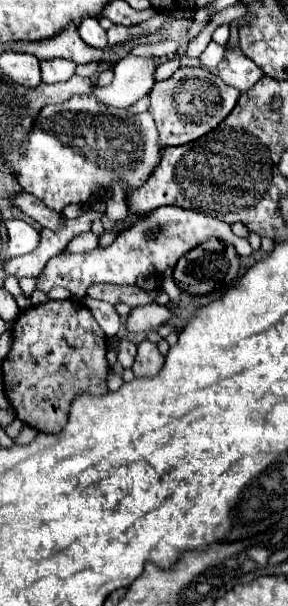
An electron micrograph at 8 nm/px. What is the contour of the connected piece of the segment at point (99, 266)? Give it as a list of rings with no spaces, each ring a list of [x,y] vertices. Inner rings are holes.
[[[160,207],[152,211],[148,217],[136,221],[130,229],[120,233],[112,245],[108,247],[98,247],[92,253],[78,253],[78,255],[68,255],[60,253],[40,273],[36,279],[36,289],[48,293],[52,287],[64,287],[72,295],[86,295],[86,289],[94,283],[114,283],[114,285],[134,285],[140,275],[154,275],[154,273],[164,273],[168,267],[174,267],[178,257],[194,249],[198,243],[202,243],[208,237],[220,237],[222,241],[234,241],[236,251],[244,257],[252,253],[252,247],[246,239],[240,239],[232,235],[230,225],[216,219],[208,217],[198,211],[182,209],[182,207]],[[154,227],[166,227],[154,231]],[[208,235],[208,237],[206,237]]]

